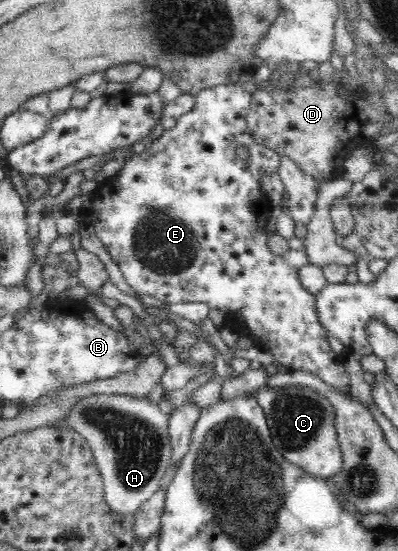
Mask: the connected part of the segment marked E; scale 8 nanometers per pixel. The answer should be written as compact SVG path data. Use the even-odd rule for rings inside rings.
M235 84L215 85L213 88L205 88L194 95L195 104L191 111L181 115L176 119L173 128L165 130L159 138L152 141L146 146L145 150L132 156L125 161L123 167L117 174L110 179L99 184L95 192L97 196L93 198L93 206L99 206L99 220L93 224L95 226L95 234L102 242L103 251L111 254L111 258L119 265L119 269L123 273L125 281L138 295L149 295L159 299L160 301L179 304L179 302L206 302L211 309L219 309L225 313L226 320L233 317L235 319L235 330L241 336L248 336L252 344L261 350L269 350L274 354L274 360L286 366L291 371L305 371L313 373L317 377L333 387L335 391L343 395L350 395L350 379L343 365L343 357L335 353L329 341L327 341L327 330L320 324L317 308L315 307L316 296L309 293L299 281L299 270L291 268L285 263L285 258L278 254L271 253L267 246L267 223L268 219L275 209L265 196L261 189L261 180L265 174L277 172L280 156L270 151L266 146L257 144L252 136L247 132L246 116L247 110L251 106L251 94L241 86ZM245 146L249 155L244 160L237 156L237 148Z

